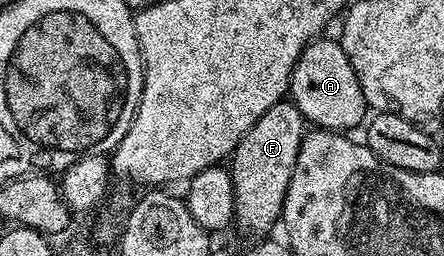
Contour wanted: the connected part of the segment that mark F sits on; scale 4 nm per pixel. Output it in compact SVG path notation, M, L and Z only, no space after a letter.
M291 100L277 102L241 139L235 152L229 158L229 168L233 179L235 196L236 226L243 229L256 229L259 235L267 235L283 216L285 195L289 191L289 179L297 163L299 148L305 136L305 122L301 111Z

